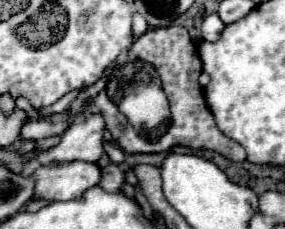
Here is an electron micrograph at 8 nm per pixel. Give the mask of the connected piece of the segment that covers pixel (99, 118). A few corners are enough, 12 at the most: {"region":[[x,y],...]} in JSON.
{"region":[[101,113],[75,121],[39,163],[97,163],[103,149]]}

